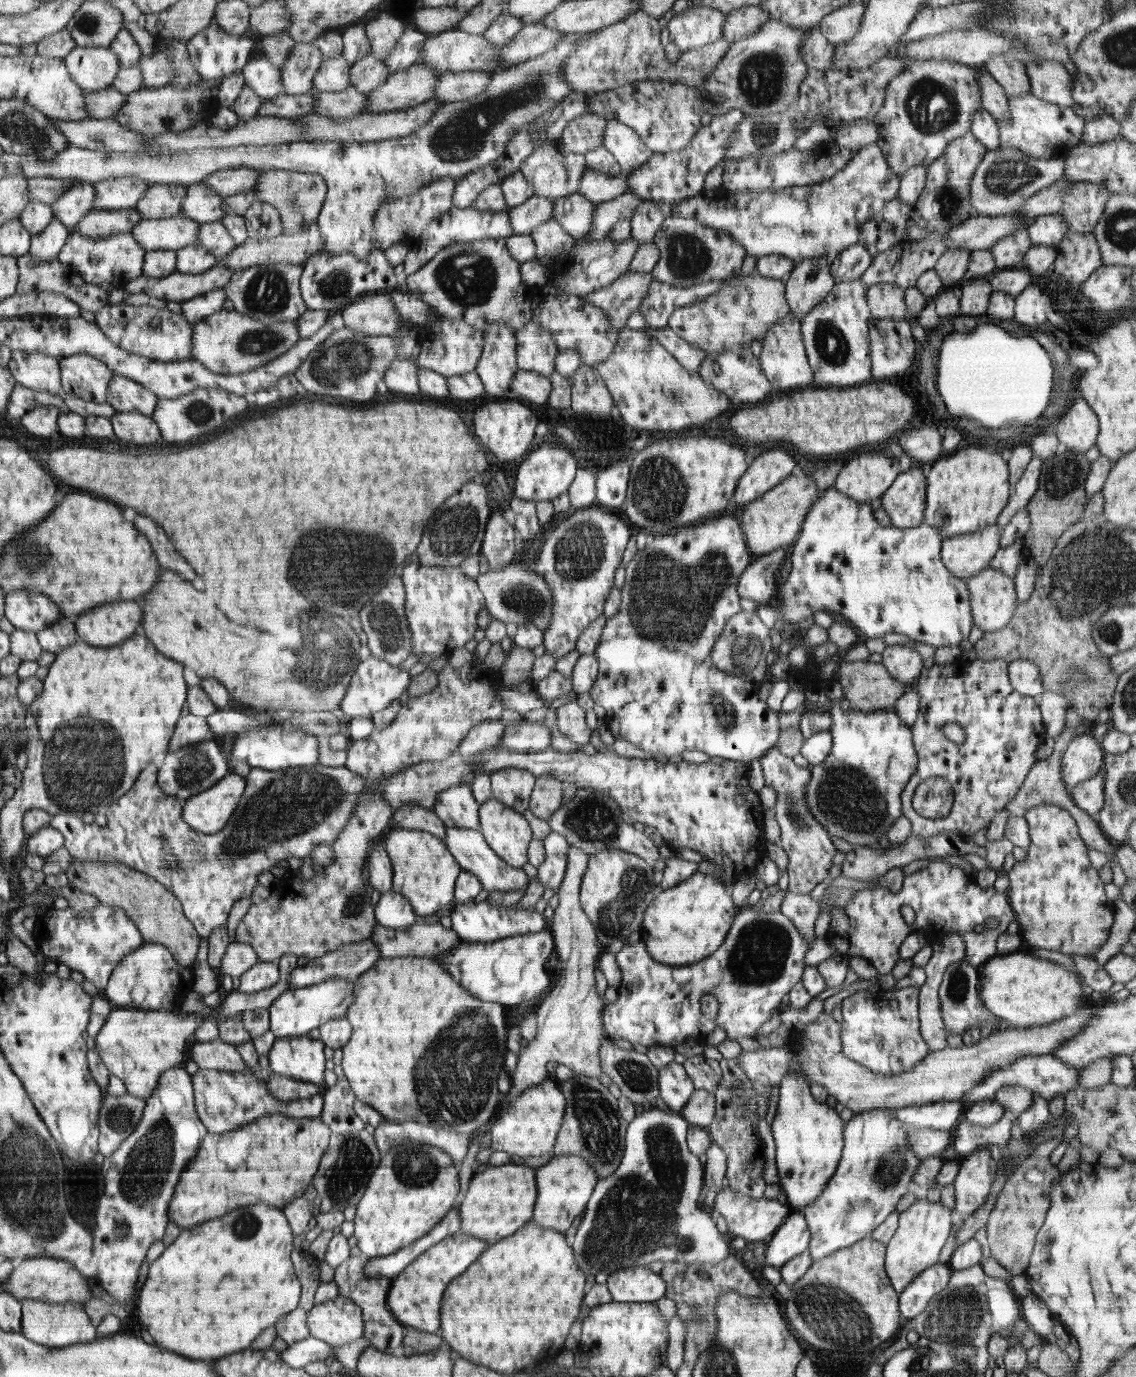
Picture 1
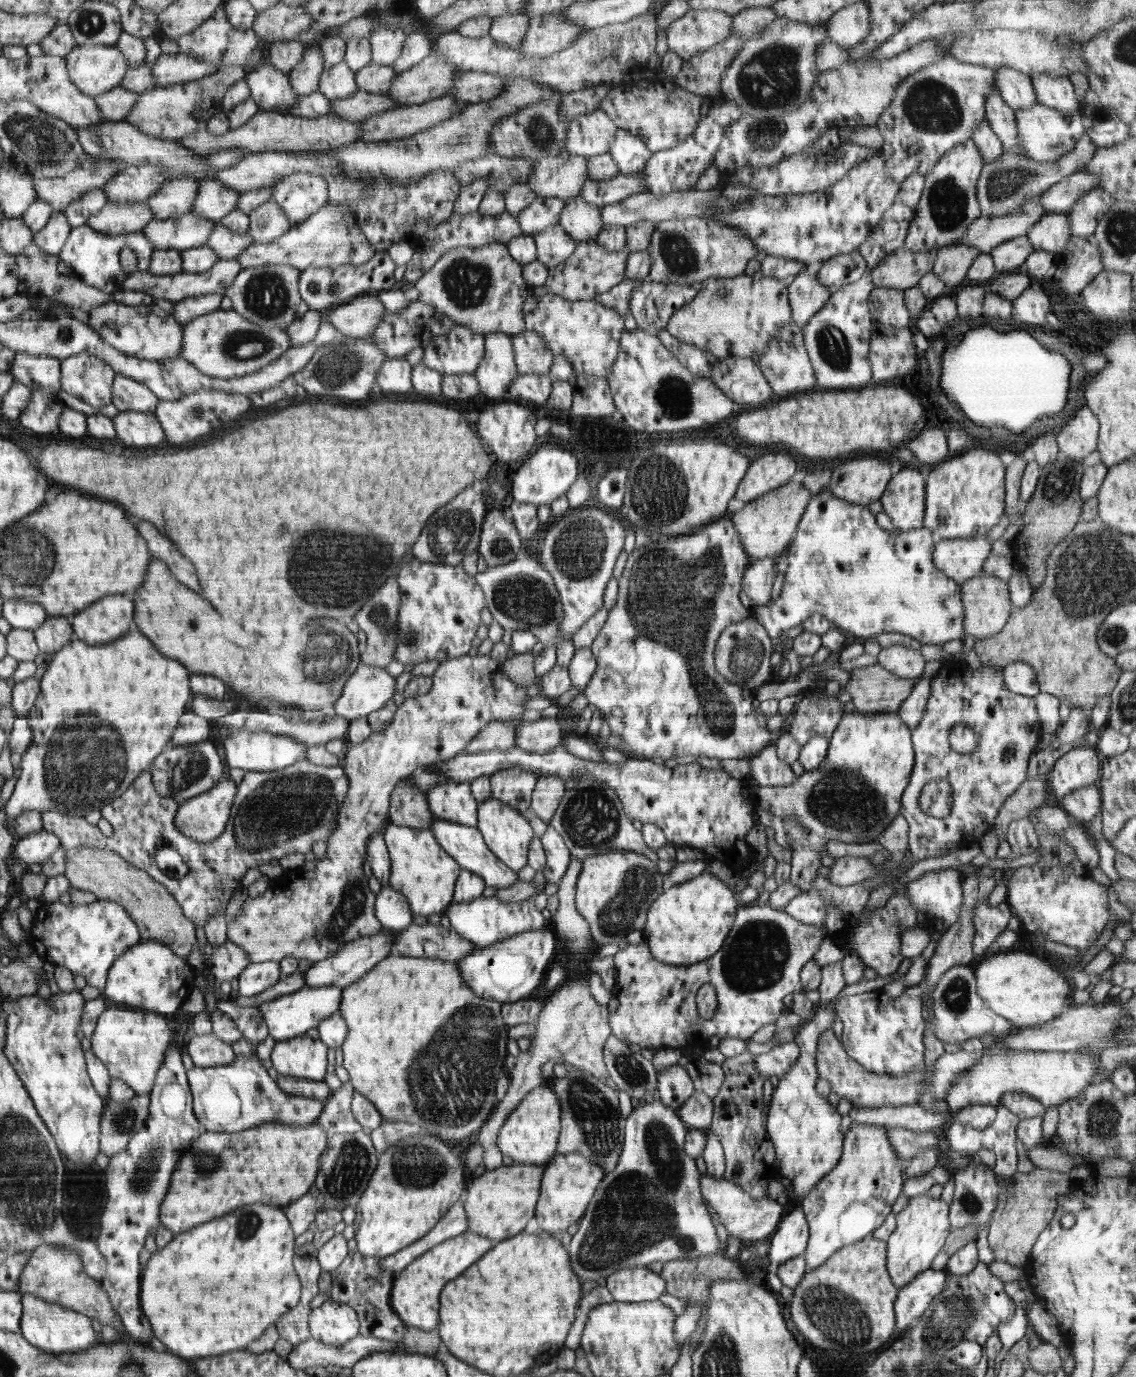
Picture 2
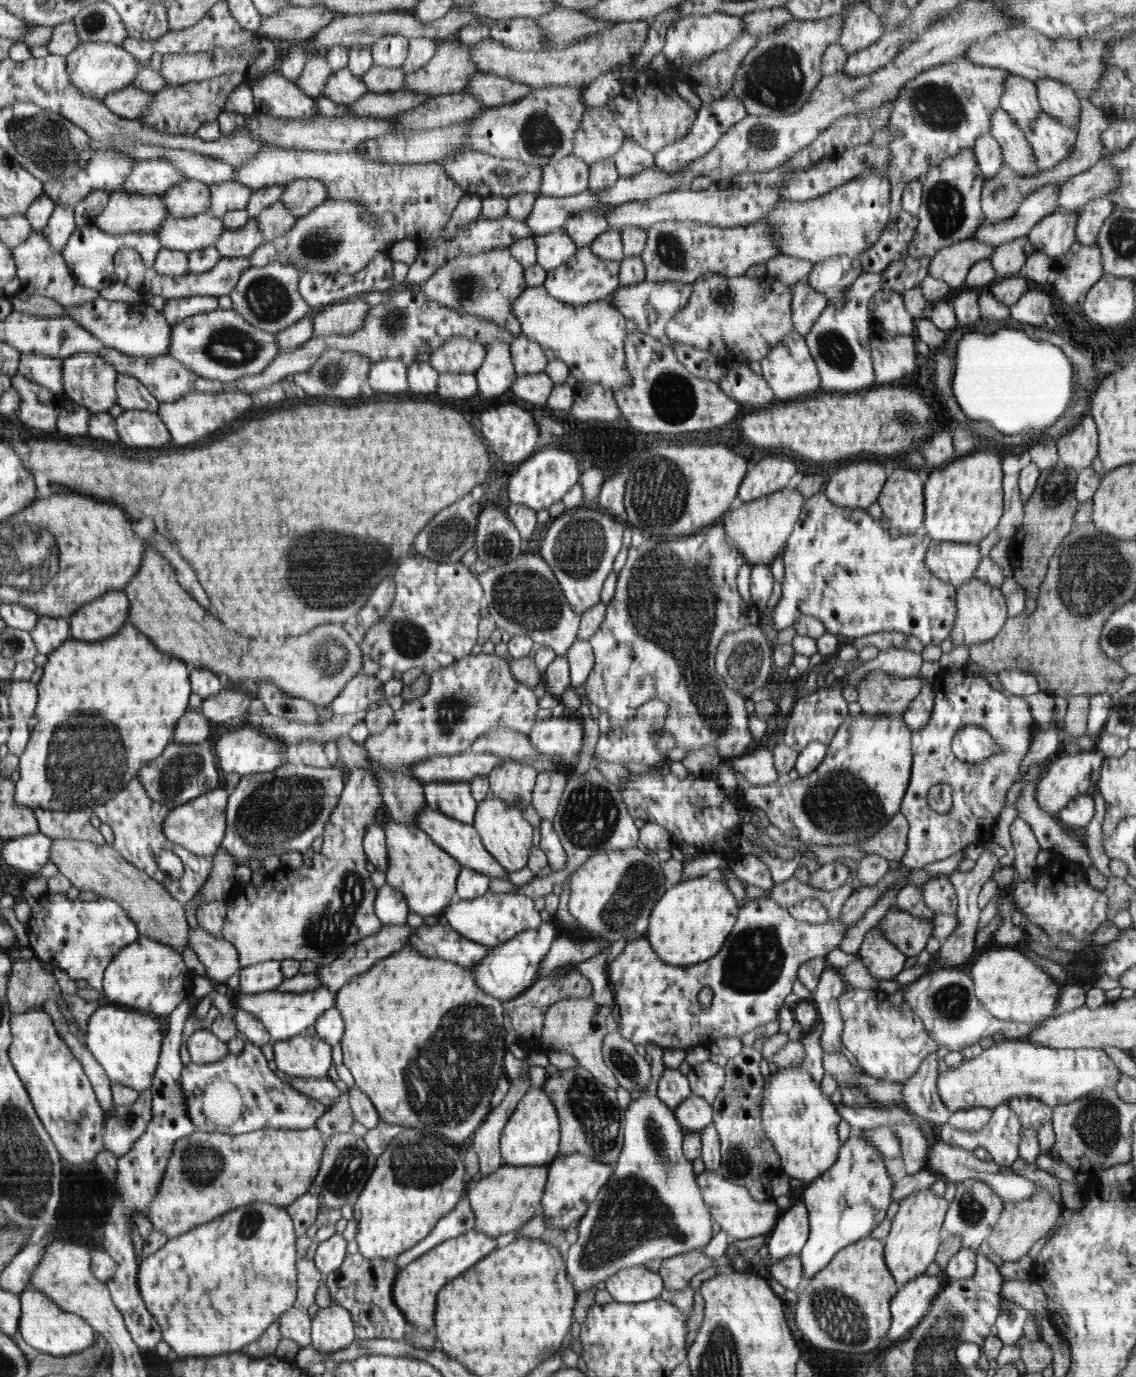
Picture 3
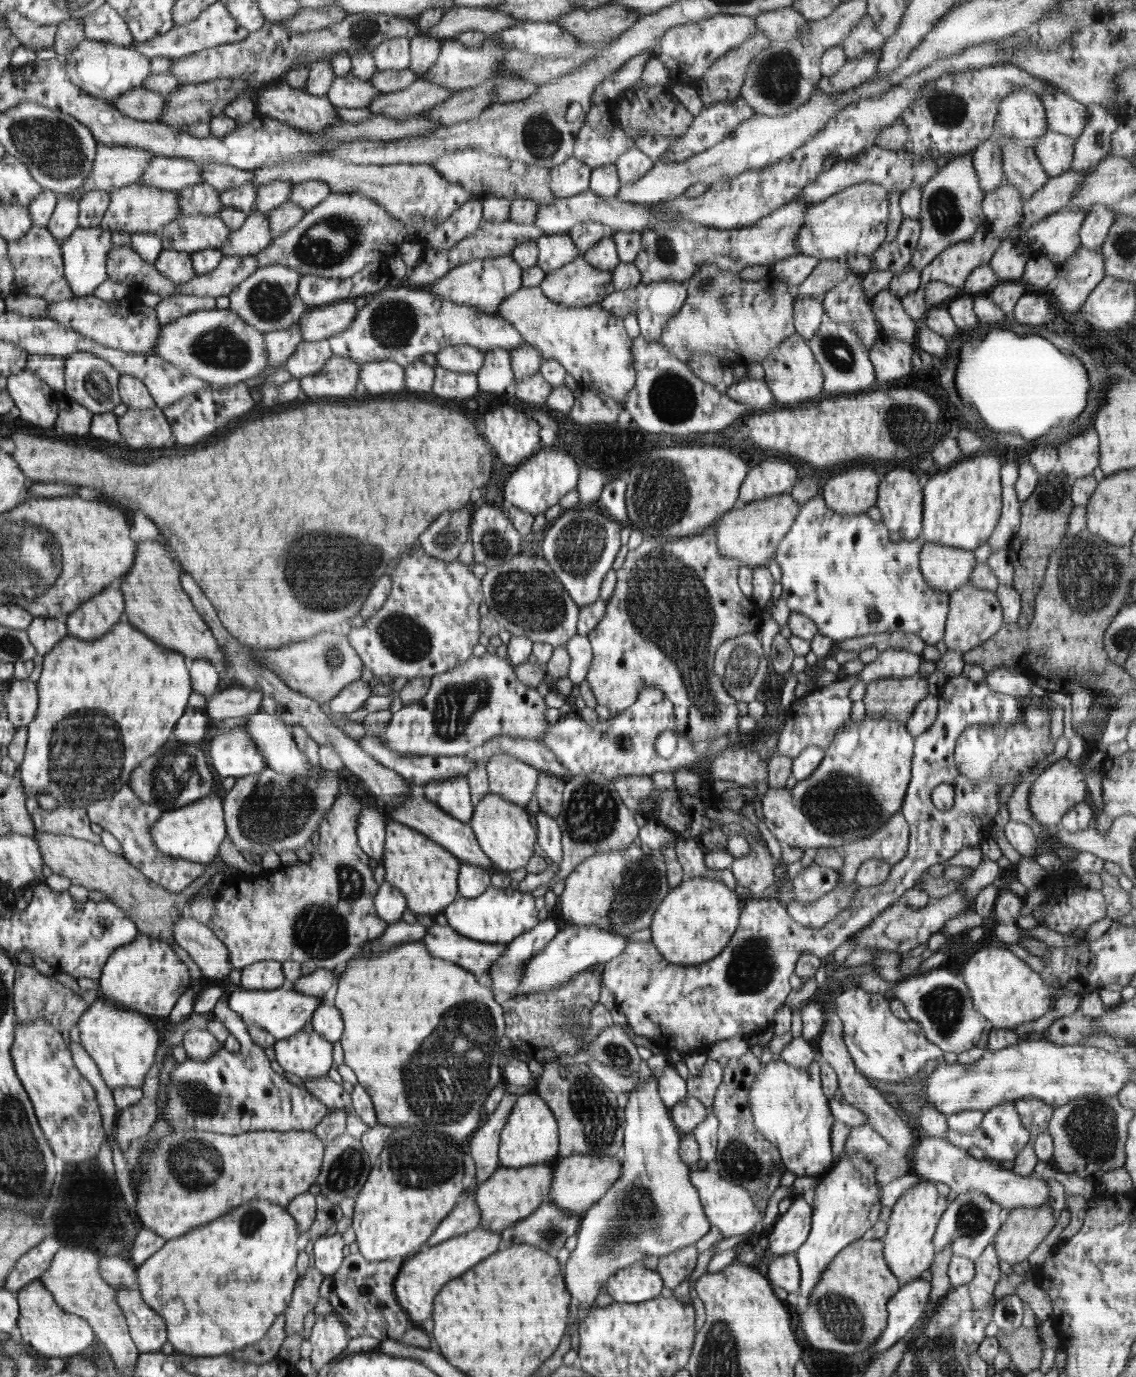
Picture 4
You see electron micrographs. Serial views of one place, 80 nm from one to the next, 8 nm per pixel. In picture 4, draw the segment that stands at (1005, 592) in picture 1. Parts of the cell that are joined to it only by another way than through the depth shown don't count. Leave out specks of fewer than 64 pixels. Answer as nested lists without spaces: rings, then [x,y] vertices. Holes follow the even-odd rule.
[[[968,582],[949,594],[943,639],[947,650],[965,653],[993,637],[1003,624],[1002,607],[994,591],[977,588]]]

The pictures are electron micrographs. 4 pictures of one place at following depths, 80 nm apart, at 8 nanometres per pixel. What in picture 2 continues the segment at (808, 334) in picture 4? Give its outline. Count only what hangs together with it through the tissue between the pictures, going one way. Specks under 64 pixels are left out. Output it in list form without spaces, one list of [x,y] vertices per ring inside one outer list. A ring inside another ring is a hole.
[[[803,270],[788,282],[787,291],[791,318],[802,329],[831,297],[828,286],[819,283],[817,273],[810,275]]]

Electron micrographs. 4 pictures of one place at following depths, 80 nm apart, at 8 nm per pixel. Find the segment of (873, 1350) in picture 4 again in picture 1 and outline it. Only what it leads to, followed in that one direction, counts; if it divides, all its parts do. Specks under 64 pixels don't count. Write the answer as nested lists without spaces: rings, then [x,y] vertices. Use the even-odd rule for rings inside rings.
[[[936,1263],[923,1270],[899,1294],[899,1313],[907,1321],[918,1316],[930,1299],[948,1286],[952,1268],[948,1263]]]

